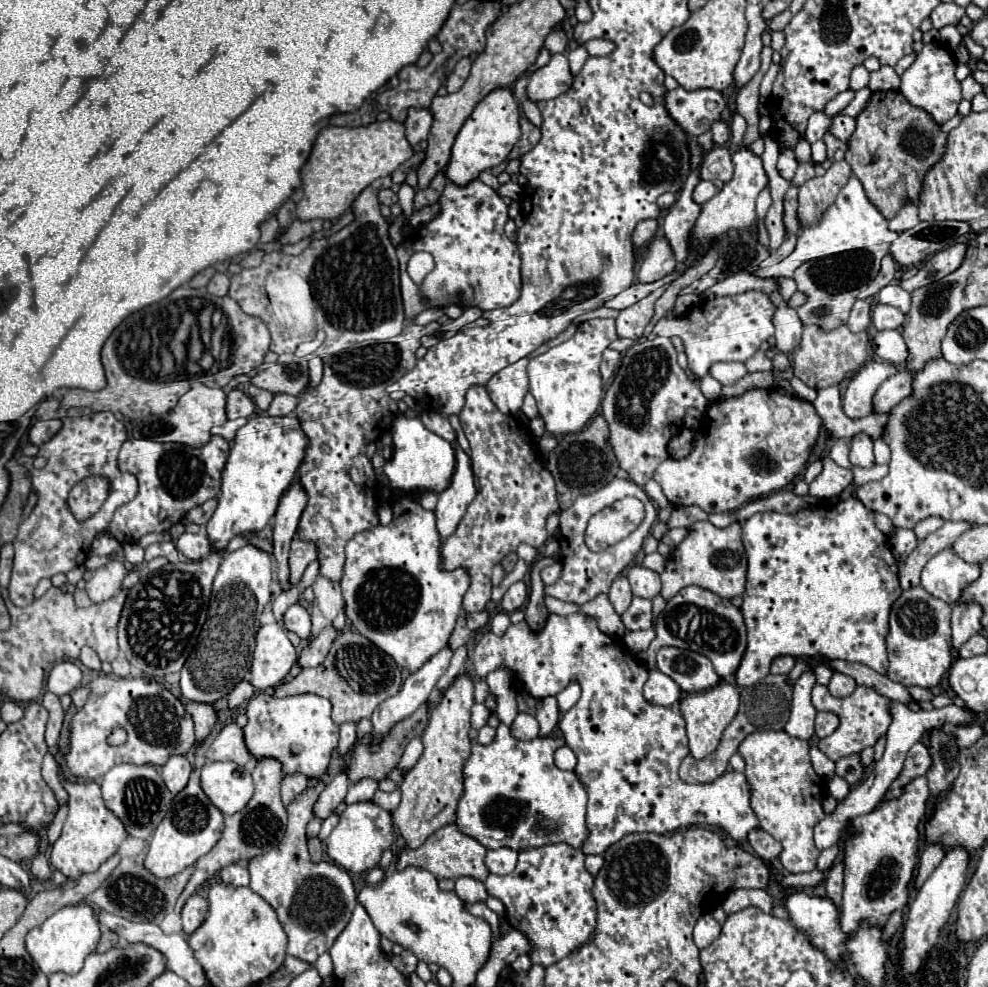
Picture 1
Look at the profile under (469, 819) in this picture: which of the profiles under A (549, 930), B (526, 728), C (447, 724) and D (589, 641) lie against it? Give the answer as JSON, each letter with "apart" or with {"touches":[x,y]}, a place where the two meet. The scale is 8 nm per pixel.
{"A":{"touches":[549,844]},"B":{"touches":[519,738]},"C":{"touches":[462,781]},"D":{"touches":[585,806]}}

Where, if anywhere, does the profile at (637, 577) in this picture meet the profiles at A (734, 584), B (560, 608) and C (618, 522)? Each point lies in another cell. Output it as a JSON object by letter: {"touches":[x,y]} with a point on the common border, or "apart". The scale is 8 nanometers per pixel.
{"A":{"touches":[660,583]},"B":"apart","C":"apart"}

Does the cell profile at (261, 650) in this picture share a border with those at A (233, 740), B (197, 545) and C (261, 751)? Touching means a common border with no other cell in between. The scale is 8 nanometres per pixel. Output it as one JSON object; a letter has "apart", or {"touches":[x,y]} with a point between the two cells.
{"A":"apart","B":"apart","C":{"touches":[264,691]}}

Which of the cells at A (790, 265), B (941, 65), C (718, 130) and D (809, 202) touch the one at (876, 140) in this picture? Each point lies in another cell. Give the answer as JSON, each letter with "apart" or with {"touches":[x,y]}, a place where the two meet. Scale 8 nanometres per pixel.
{"A":{"touches":[869,198]},"B":{"touches":[919,106]},"C":"apart","D":{"touches":[848,166]}}

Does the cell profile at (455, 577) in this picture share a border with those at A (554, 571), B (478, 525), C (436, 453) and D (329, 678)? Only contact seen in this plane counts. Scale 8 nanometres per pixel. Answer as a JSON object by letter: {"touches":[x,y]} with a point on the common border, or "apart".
{"A":"apart","B":{"touches":[455,568]},"C":{"touches":[404,493]},"D":{"touches":[378,648]}}

